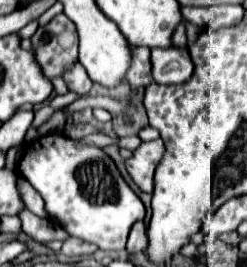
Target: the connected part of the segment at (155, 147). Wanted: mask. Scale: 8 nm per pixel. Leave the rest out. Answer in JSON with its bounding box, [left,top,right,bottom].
[126,140,164,192]

